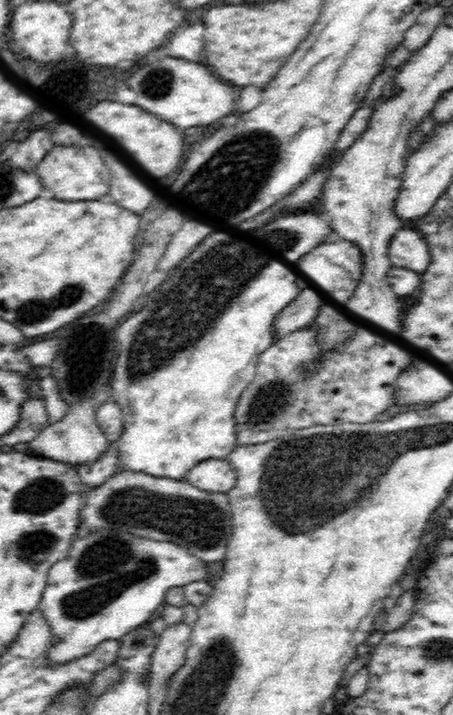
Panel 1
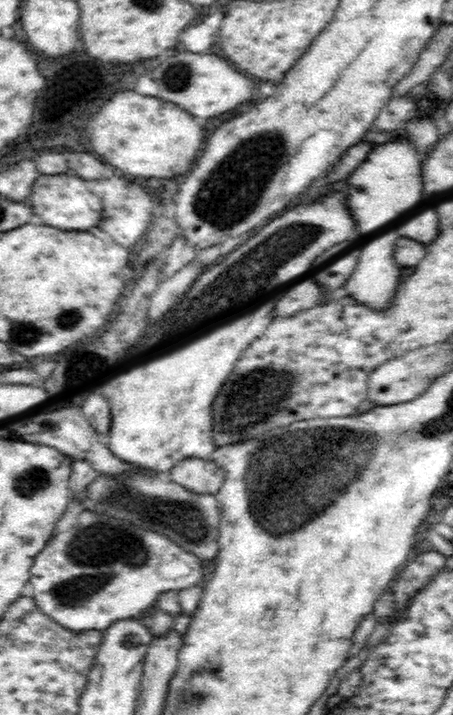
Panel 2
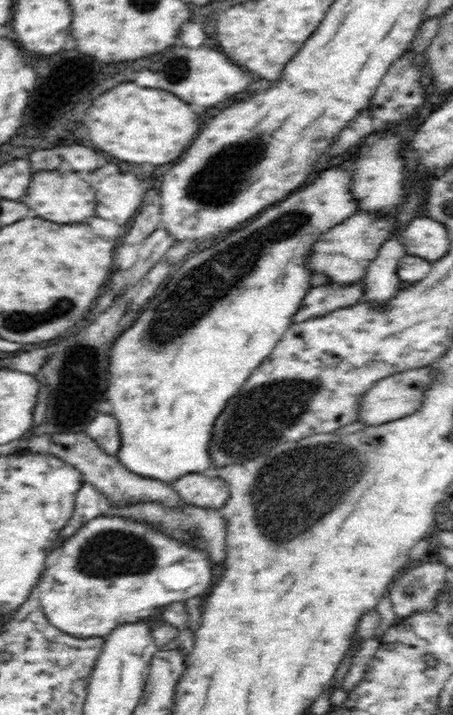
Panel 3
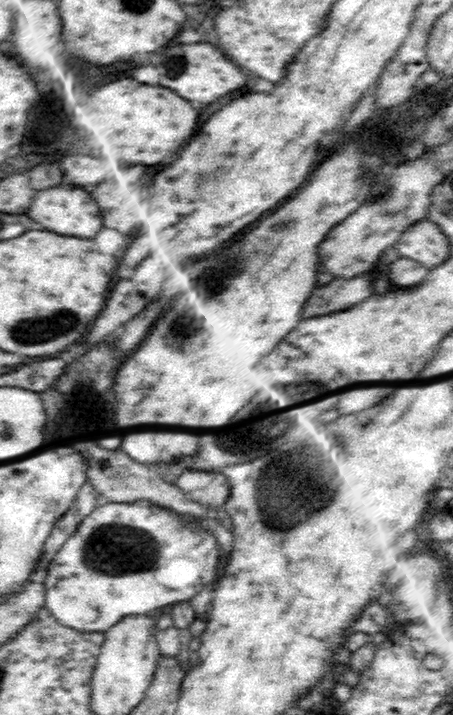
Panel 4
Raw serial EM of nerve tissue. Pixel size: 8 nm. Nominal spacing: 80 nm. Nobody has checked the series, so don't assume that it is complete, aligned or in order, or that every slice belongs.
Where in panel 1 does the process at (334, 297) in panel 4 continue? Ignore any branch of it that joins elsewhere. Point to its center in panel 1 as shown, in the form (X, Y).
(301, 313)

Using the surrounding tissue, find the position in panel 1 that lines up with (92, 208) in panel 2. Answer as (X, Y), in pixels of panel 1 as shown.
(102, 179)

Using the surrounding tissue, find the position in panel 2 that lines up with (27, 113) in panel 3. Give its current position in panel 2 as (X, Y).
(30, 119)

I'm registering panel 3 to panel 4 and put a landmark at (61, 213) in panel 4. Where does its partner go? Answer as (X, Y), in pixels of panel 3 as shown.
(56, 202)

